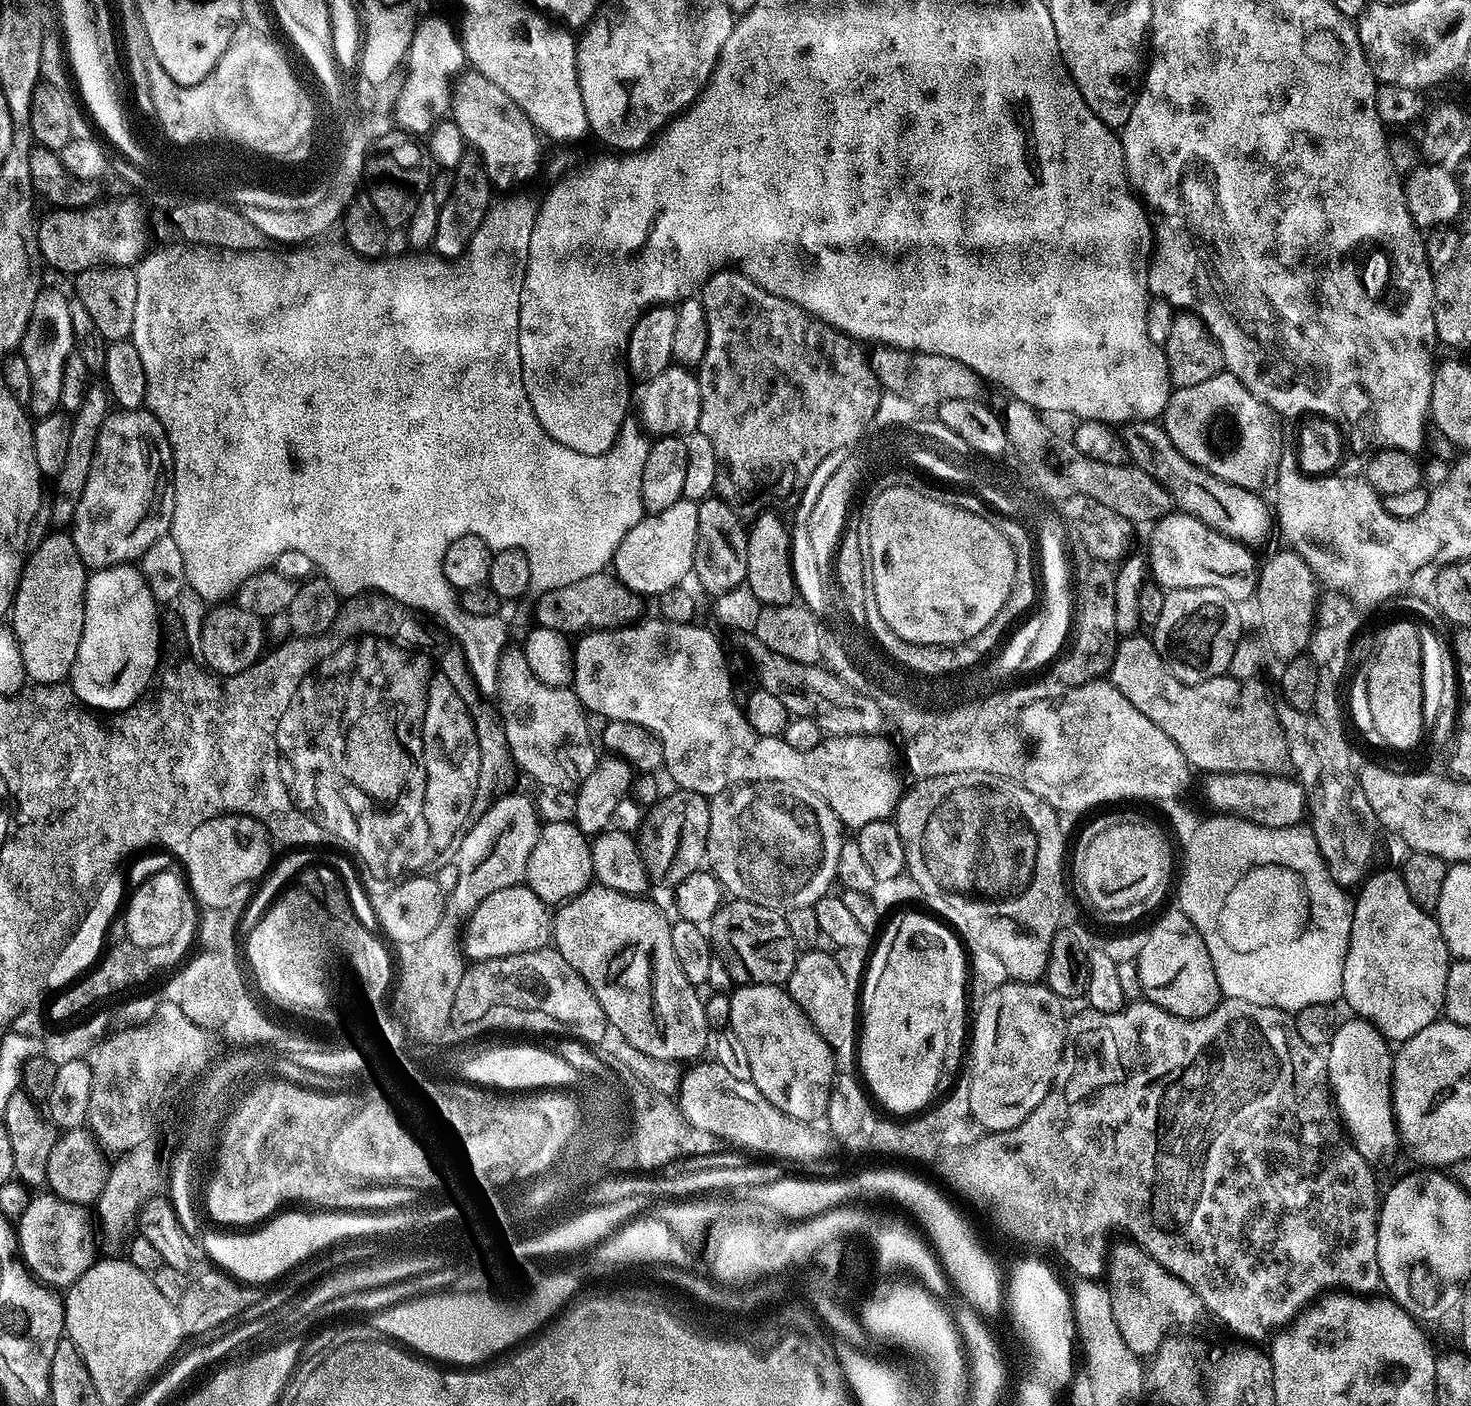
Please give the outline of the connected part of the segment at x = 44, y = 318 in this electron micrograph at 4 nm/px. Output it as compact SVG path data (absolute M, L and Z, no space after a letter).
M44 286L37 291L34 306L30 310L28 325L24 331L24 337L20 339L18 349L18 355L26 362L26 370L30 372L32 384L26 408L36 418L49 416L52 412L57 411L62 394L62 370L66 366L66 358L74 351L69 297L63 296L54 287Z

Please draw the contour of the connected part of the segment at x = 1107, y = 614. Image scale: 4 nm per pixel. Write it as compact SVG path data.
M1111 563L1092 569L1081 593L1081 619L1075 653L1065 664L1055 664L1059 669L1059 683L1062 680L1070 684L1085 684L1091 680L1107 677L1112 671L1116 657L1118 633L1114 622L1114 586L1116 573Z

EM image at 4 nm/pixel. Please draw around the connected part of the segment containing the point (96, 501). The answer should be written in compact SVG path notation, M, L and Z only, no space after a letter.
M112 410L98 430L94 460L86 478L86 490L70 525L76 553L85 568L112 568L115 564L139 561L141 554L158 538L169 535L174 514L172 497L172 451L170 442L153 412L147 410Z

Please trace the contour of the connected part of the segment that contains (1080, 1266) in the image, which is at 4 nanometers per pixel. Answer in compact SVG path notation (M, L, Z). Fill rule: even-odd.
M1224 998L1210 1014L1202 1018L1193 1020L1183 1020L1180 1016L1170 1014L1162 1010L1157 1004L1151 1004L1149 1000L1143 999L1129 1003L1123 1012L1093 1012L1083 1010L1076 1017L1068 1020L1068 1032L1064 1035L1064 1053L1060 1059L1060 1065L1056 1071L1056 1077L1052 1083L1051 1090L1034 1106L1034 1110L1029 1116L1018 1125L1017 1128L1002 1130L1001 1132L989 1132L980 1134L977 1140L972 1140L969 1144L956 1144L953 1148L948 1148L936 1160L936 1172L953 1188L956 1192L961 1192L968 1200L973 1200L980 1208L985 1208L990 1215L996 1219L996 1224L1008 1236L1013 1236L1016 1240L1021 1240L1024 1244L1037 1244L1040 1248L1053 1248L1060 1252L1060 1256L1073 1268L1080 1278L1100 1278L1106 1272L1106 1253L1110 1248L1108 1242L1108 1230L1117 1224L1120 1228L1125 1228L1127 1234L1133 1241L1139 1244L1144 1251L1158 1261L1166 1271L1172 1272L1181 1279L1186 1286L1190 1286L1204 1300L1205 1309L1209 1313L1218 1316L1229 1328L1237 1332L1237 1337L1243 1338L1248 1342L1264 1342L1273 1335L1274 1330L1289 1323L1296 1313L1301 1311L1308 1303L1311 1303L1319 1294L1327 1290L1349 1290L1356 1294L1366 1294L1381 1287L1380 1267L1378 1266L1378 1230L1376 1222L1378 1219L1378 1192L1376 1196L1376 1176L1372 1165L1358 1154L1358 1150L1346 1135L1346 1129L1340 1119L1340 1112L1336 1109L1336 1101L1332 1094L1332 1085L1328 1082L1328 1062L1325 1053L1319 1048L1310 1046L1298 1034L1294 1027L1294 1020L1291 1015L1274 1006L1258 1006L1258 1002L1242 1002L1242 998Z

